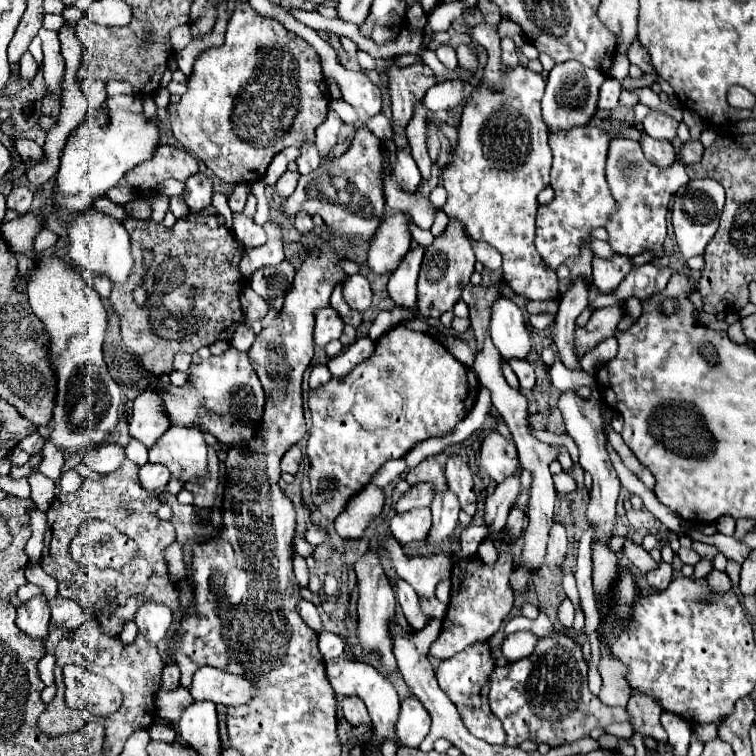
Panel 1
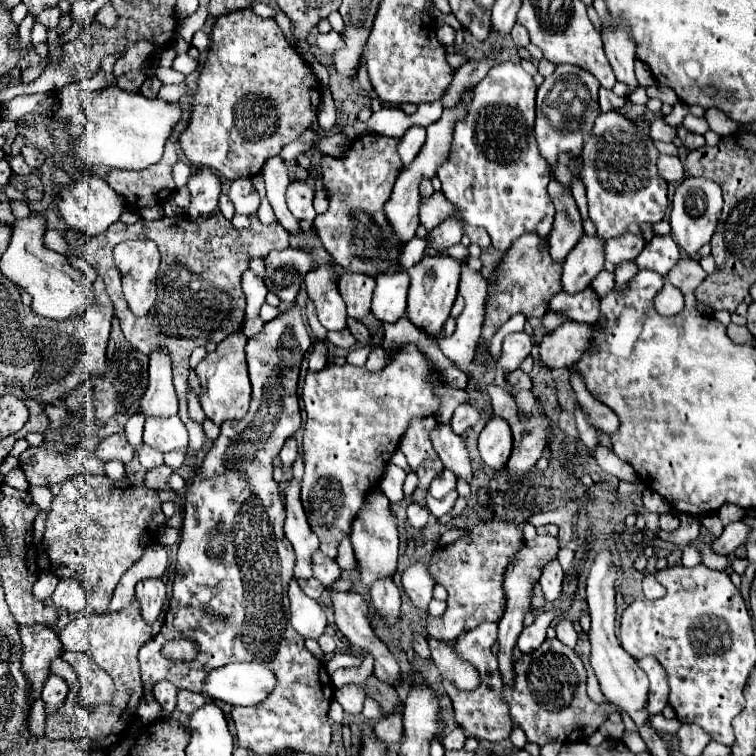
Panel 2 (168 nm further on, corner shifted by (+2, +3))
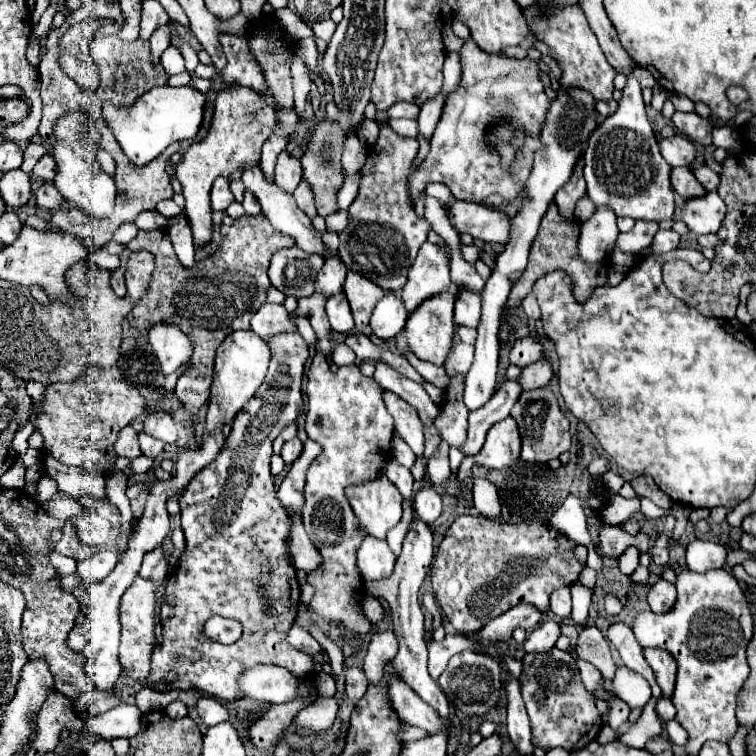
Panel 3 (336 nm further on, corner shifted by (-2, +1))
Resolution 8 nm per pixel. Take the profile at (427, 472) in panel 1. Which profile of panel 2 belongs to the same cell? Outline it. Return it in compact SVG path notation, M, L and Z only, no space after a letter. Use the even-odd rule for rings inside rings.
M433 416L431 418L415 418L399 442L399 450L407 456L407 462L413 472L427 458L437 458L437 452L433 450L431 440L429 440L429 434L433 428L437 428L437 420Z

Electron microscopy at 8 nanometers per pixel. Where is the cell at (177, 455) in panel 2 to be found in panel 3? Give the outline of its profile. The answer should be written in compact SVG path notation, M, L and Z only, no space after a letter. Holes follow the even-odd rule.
M153 324L149 328L149 344L161 362L163 374L171 374L193 354L189 338L173 324Z

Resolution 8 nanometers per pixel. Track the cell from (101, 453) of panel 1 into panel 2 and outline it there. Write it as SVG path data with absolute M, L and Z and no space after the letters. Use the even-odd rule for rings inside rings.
M113 434L103 438L97 446L95 446L95 456L103 462L107 460L119 460L123 464L129 464L135 456L133 448L129 446L129 442L125 440L125 434Z

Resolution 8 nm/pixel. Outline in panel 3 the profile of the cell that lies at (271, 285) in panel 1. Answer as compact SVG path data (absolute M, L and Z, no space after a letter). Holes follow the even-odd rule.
M297 246L285 248L271 258L269 278L271 284L285 296L303 298L315 292L313 284L323 264L325 260L319 254L301 252Z

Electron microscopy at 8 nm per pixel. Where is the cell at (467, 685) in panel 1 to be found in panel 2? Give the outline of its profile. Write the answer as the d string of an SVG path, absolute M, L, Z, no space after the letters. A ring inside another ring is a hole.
M483 622L481 626L477 626L475 630L471 630L469 634L461 634L461 638L457 638L455 642L455 652L461 660L469 662L475 666L475 670L479 672L479 686L471 692L463 692L463 690L455 690L453 682L449 682L443 676L443 688L449 694L451 702L453 702L453 710L455 710L455 722L459 724L461 730L465 730L467 736L475 736L479 740L489 740L489 742L501 742L507 740L511 734L511 720L509 720L509 708L505 706L503 698L501 698L501 688L503 688L503 680L501 680L501 670L499 670L499 662L497 662L497 654L491 652L491 646L497 640L497 624L493 622Z

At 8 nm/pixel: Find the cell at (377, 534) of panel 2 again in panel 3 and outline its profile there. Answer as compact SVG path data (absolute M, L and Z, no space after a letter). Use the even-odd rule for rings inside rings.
M385 474L369 480L369 484L353 484L345 488L345 494L361 528L379 540L401 520L403 496Z

